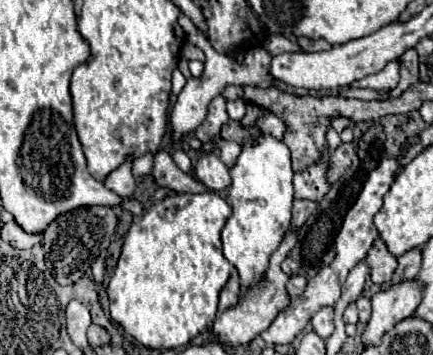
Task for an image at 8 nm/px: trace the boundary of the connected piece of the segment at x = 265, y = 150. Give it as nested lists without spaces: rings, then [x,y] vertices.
[[[259,135],[257,139],[243,143],[241,155],[229,171],[233,183],[229,187],[226,201],[231,205],[233,213],[221,231],[223,255],[237,267],[241,285],[251,287],[267,269],[271,253],[279,247],[285,231],[291,227],[291,151],[281,139],[273,135]]]

